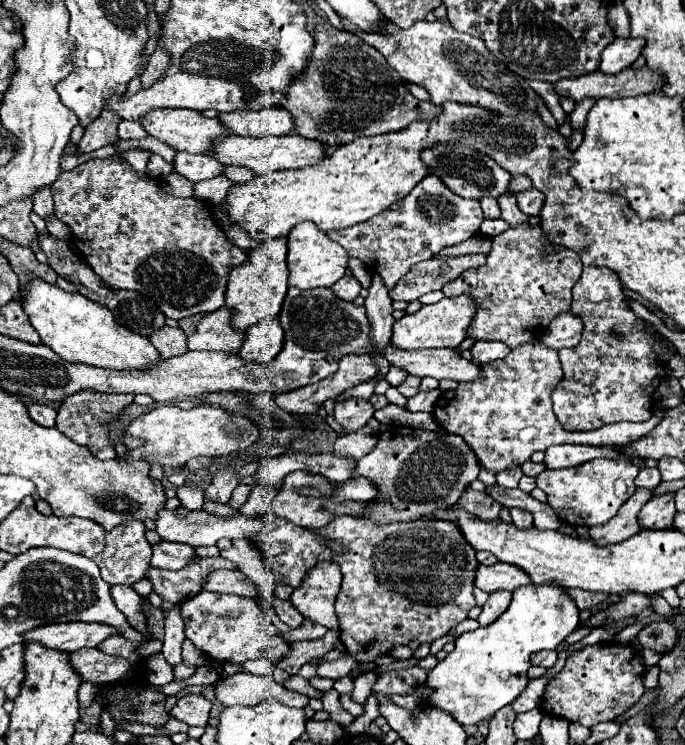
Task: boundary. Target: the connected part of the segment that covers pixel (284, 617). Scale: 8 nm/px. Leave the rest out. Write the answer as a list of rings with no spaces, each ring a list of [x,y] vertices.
[[[274,597],[272,603],[274,603],[274,609],[276,609],[276,613],[278,613],[278,617],[280,617],[282,623],[286,623],[290,629],[298,629],[298,627],[302,627],[304,617],[292,607],[290,601],[282,601],[282,599]]]

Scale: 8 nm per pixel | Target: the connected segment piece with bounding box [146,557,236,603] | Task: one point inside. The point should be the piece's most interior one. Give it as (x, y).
(175, 586)

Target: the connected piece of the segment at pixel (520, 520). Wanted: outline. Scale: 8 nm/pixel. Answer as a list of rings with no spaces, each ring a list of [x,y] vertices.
[[[510,509],[510,515],[512,515],[512,523],[516,527],[532,527],[532,513],[524,511],[524,509]]]

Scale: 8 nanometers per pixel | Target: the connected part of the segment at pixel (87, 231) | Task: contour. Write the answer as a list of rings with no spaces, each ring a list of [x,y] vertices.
[[[106,157],[106,159],[90,159],[78,167],[74,167],[72,171],[66,171],[62,173],[56,183],[52,185],[52,195],[54,195],[54,215],[66,223],[72,231],[72,239],[70,243],[74,243],[74,247],[80,251],[80,255],[86,259],[86,263],[92,267],[92,271],[102,279],[102,283],[110,289],[132,289],[132,291],[138,291],[146,297],[150,297],[158,309],[170,317],[170,319],[184,319],[184,317],[190,317],[190,315],[196,315],[196,313],[212,313],[216,309],[220,309],[224,305],[224,293],[226,293],[226,277],[230,273],[232,267],[238,267],[242,265],[248,257],[246,257],[246,251],[238,249],[236,245],[232,245],[224,231],[218,227],[216,219],[214,219],[214,213],[208,209],[210,203],[206,201],[200,201],[200,199],[180,199],[180,197],[174,197],[174,195],[168,195],[166,191],[162,191],[158,179],[154,177],[148,177],[148,175],[138,175],[124,159],[118,159],[118,157]]]

